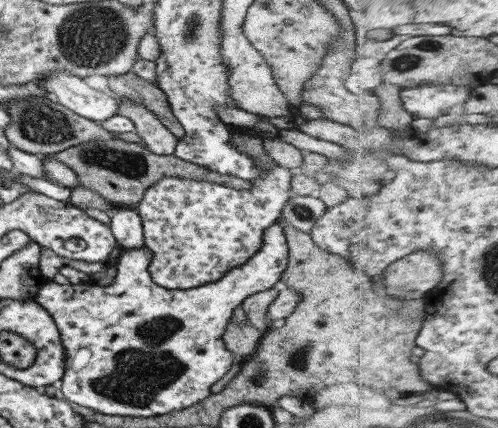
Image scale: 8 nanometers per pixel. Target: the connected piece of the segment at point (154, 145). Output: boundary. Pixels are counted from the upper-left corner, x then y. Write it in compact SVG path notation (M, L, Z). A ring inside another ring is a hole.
M119 100L117 113L127 117L133 123L134 133L145 143L148 151L154 155L172 155L174 153L178 138L171 135L141 105L128 100Z

